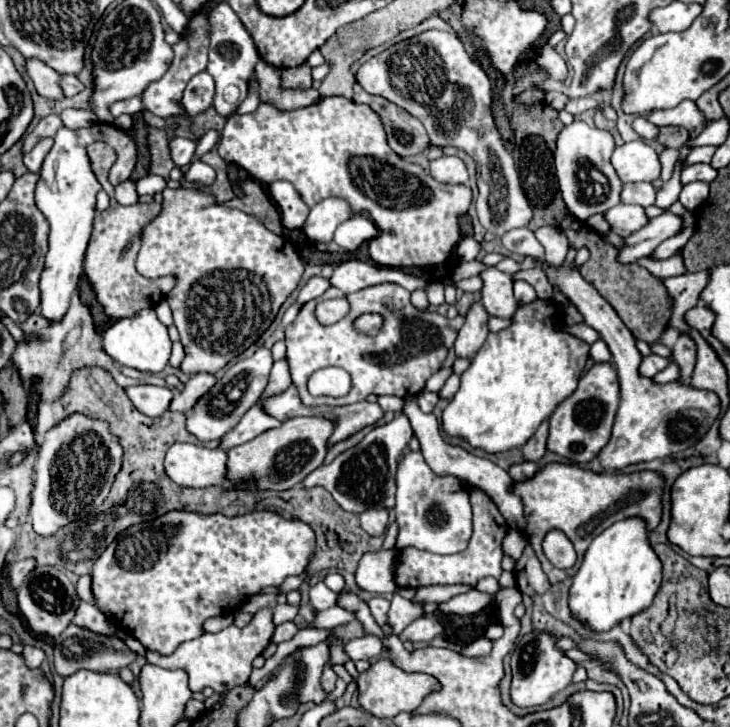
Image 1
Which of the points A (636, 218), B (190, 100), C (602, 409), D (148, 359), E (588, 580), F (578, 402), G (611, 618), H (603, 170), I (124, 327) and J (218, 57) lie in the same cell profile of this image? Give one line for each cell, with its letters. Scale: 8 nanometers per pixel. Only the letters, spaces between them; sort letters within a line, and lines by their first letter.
A
B
C F
D I
E G
H
J

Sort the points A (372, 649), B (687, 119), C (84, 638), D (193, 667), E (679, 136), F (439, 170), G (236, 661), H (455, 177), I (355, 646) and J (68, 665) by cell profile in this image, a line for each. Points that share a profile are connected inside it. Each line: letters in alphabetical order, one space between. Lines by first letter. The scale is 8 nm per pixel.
A I
B
C J
D G
E
F H

